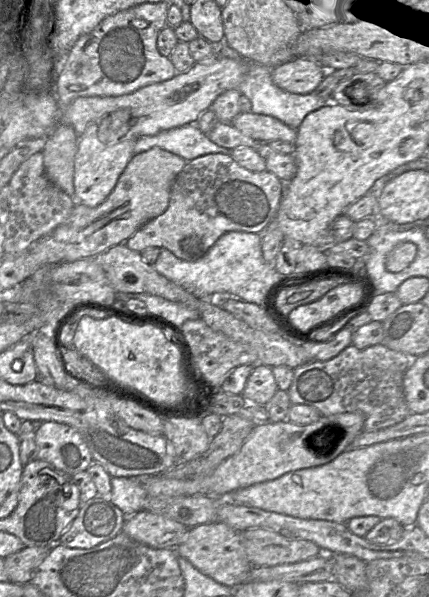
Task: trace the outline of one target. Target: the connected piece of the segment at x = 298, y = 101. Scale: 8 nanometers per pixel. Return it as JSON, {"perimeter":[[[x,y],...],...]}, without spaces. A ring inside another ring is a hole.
{"perimeter":[[[248,63],[248,72],[243,76],[243,80],[237,89],[250,100],[251,113],[274,117],[297,130],[307,114],[321,108],[329,102],[318,97],[313,92],[308,94],[295,94],[280,89],[272,81],[271,70],[272,68],[262,64]]]}

